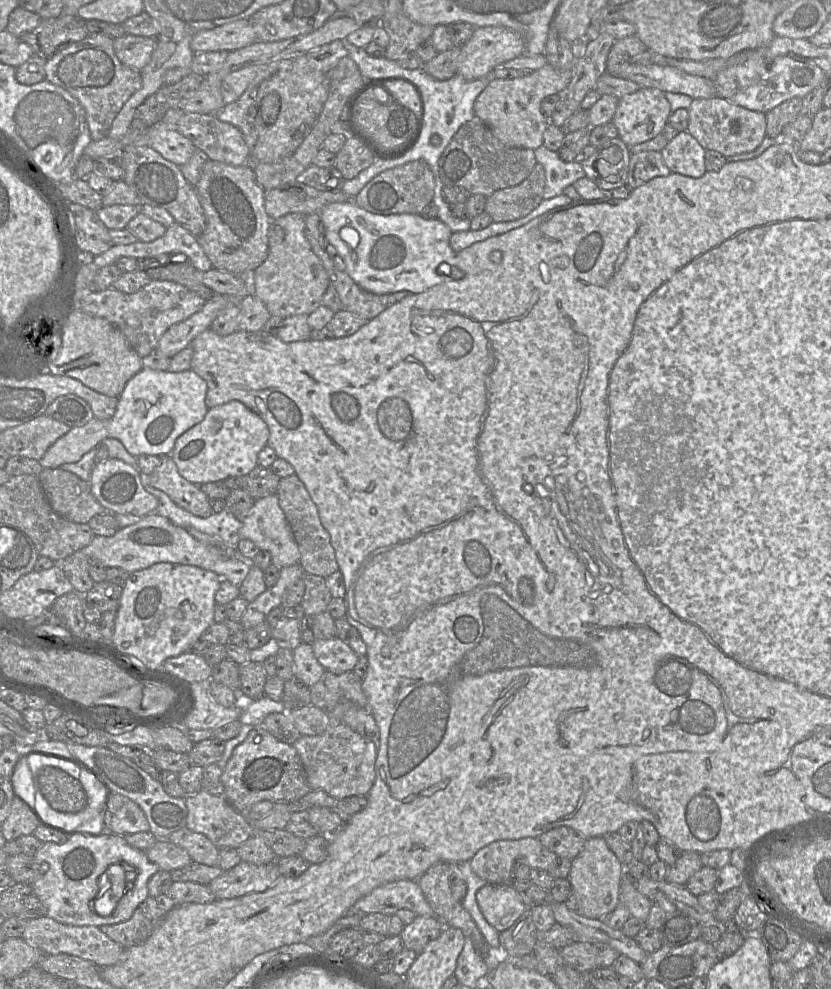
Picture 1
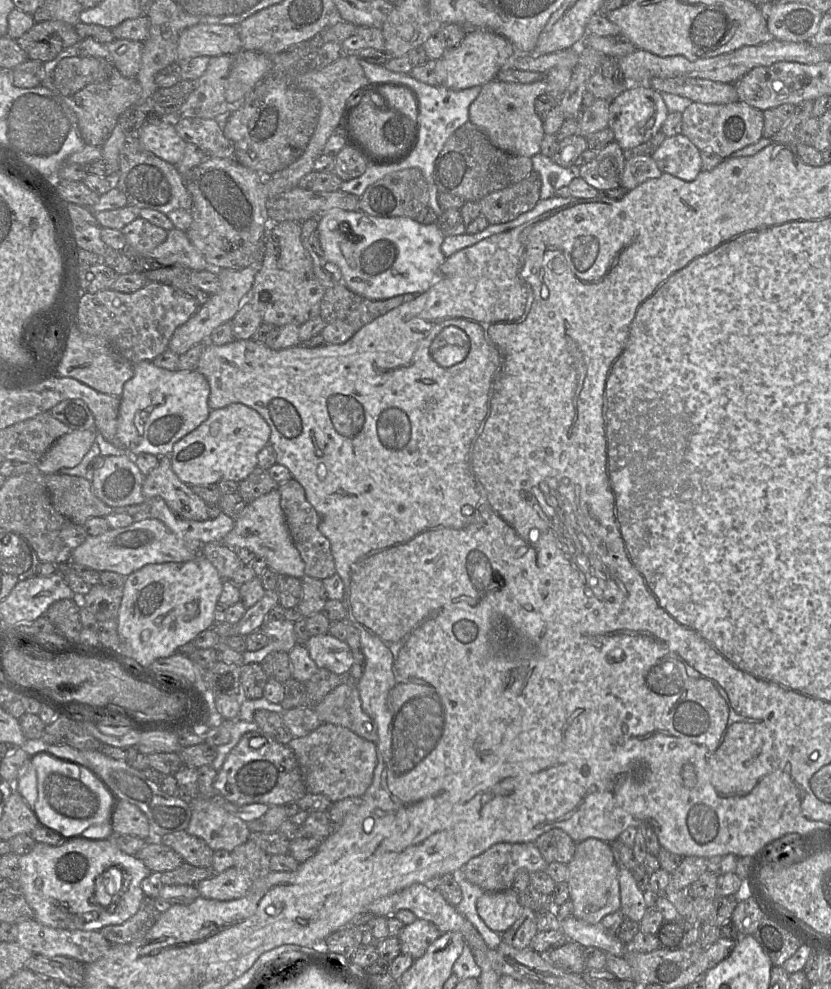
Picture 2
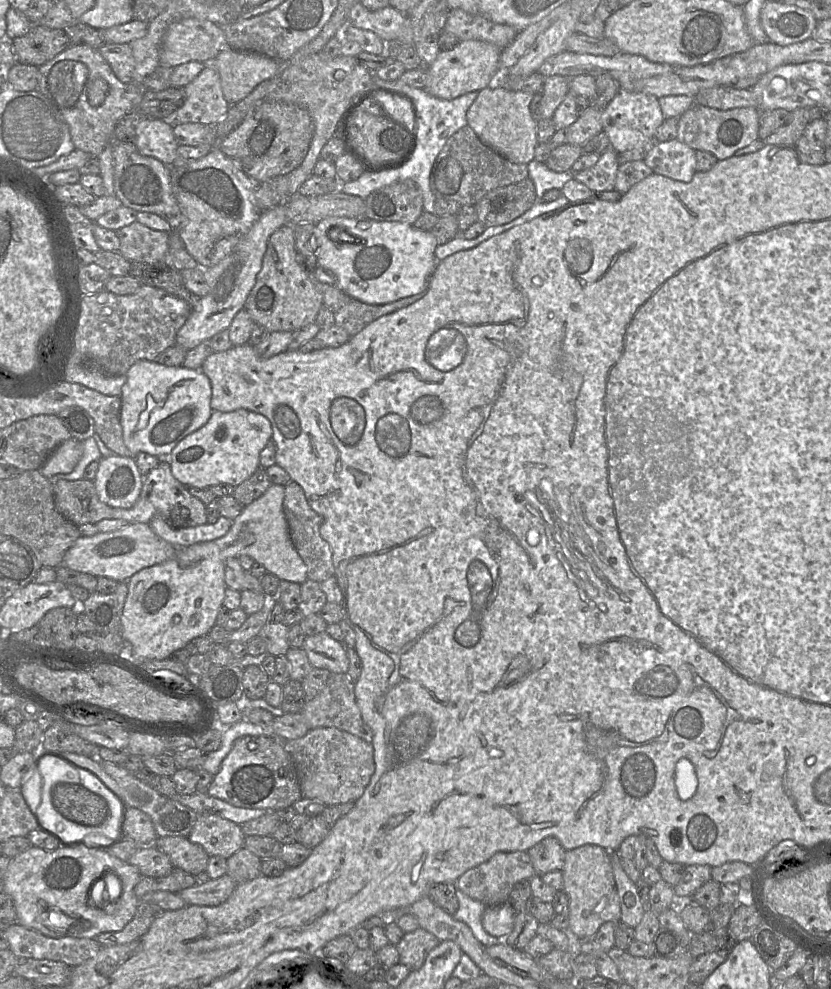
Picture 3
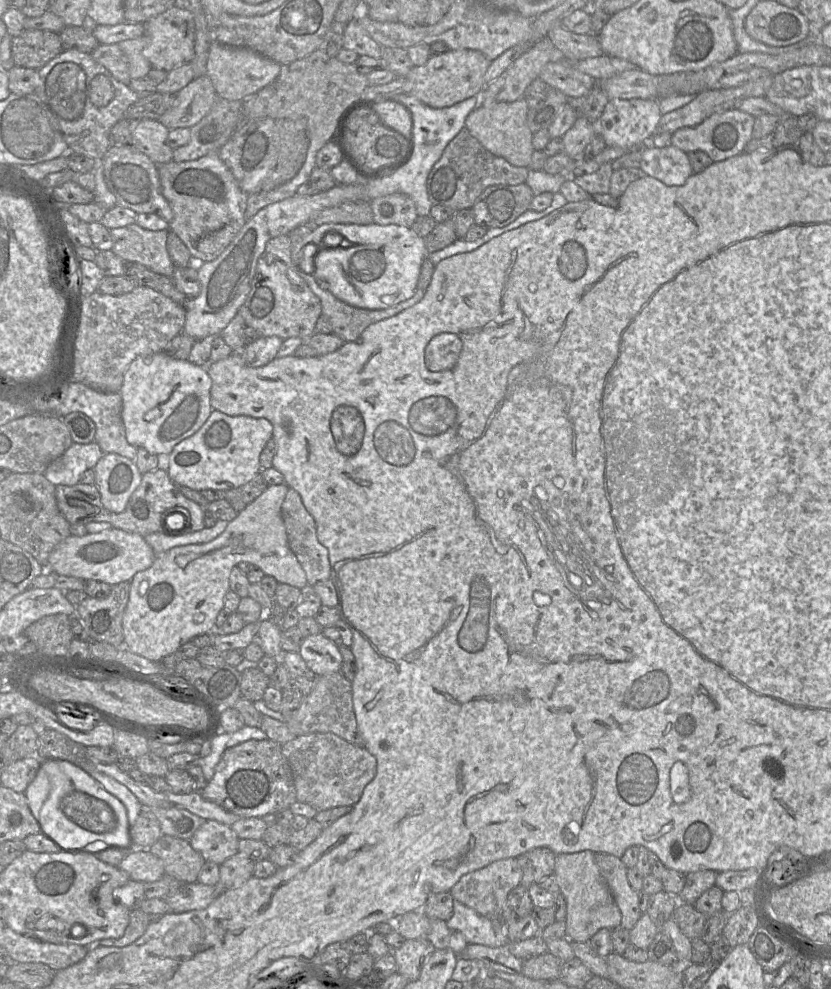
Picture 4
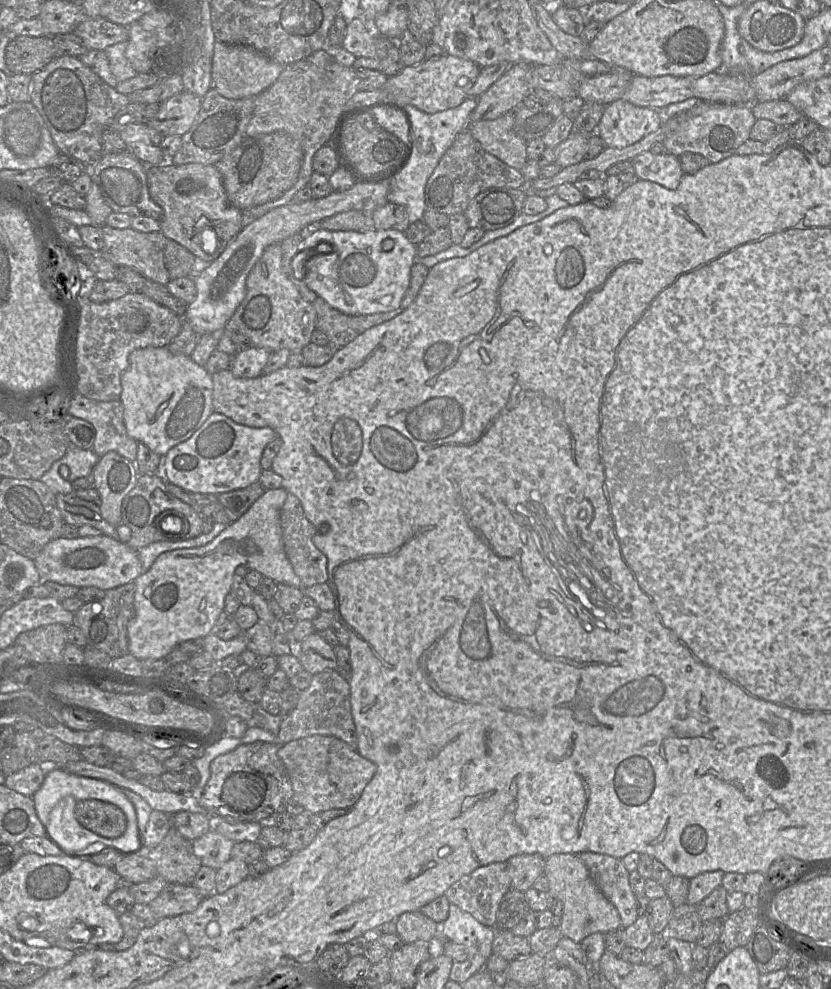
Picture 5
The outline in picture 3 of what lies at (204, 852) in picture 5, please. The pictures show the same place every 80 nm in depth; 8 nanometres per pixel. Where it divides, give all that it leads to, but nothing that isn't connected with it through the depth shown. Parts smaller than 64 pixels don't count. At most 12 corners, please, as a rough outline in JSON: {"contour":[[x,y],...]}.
{"contour":[[199,814],[188,839],[209,857],[228,859],[244,847],[239,824]]}

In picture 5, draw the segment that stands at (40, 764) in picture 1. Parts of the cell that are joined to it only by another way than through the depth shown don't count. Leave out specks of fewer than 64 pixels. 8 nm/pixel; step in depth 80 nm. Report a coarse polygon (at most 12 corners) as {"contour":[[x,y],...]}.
{"contour":[[47,768],[38,819],[66,855],[142,849],[122,789]]}

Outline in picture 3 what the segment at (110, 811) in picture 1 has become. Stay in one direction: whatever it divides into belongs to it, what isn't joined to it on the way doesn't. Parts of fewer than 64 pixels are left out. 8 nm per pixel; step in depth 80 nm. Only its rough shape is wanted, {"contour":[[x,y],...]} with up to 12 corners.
{"contour":[[125,807],[122,838],[139,847],[157,839],[150,817]]}

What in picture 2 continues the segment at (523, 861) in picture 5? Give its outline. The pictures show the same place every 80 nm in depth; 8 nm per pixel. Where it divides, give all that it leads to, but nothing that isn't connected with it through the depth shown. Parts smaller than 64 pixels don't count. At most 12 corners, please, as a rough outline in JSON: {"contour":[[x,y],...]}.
{"contour":[[553,828],[534,842],[548,864],[568,864],[576,842]]}

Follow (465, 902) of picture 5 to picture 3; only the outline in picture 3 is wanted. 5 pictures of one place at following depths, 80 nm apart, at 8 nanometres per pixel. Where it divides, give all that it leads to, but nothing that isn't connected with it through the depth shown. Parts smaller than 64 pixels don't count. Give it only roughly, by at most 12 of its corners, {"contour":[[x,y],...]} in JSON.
{"contour":[[527,851],[498,852],[456,887],[487,907],[535,870]]}

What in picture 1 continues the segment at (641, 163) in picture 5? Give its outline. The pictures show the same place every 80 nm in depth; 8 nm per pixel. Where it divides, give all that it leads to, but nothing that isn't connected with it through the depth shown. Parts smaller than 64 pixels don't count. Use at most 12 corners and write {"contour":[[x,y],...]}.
{"contour":[[686,130],[660,152],[671,172],[698,178],[705,149]]}

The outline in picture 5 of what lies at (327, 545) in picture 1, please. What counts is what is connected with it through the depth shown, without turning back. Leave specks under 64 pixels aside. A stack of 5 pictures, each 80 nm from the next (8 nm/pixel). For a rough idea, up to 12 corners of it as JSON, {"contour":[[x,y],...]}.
{"contour":[[292,493],[280,520],[285,553],[303,587],[327,582],[327,557]]}

